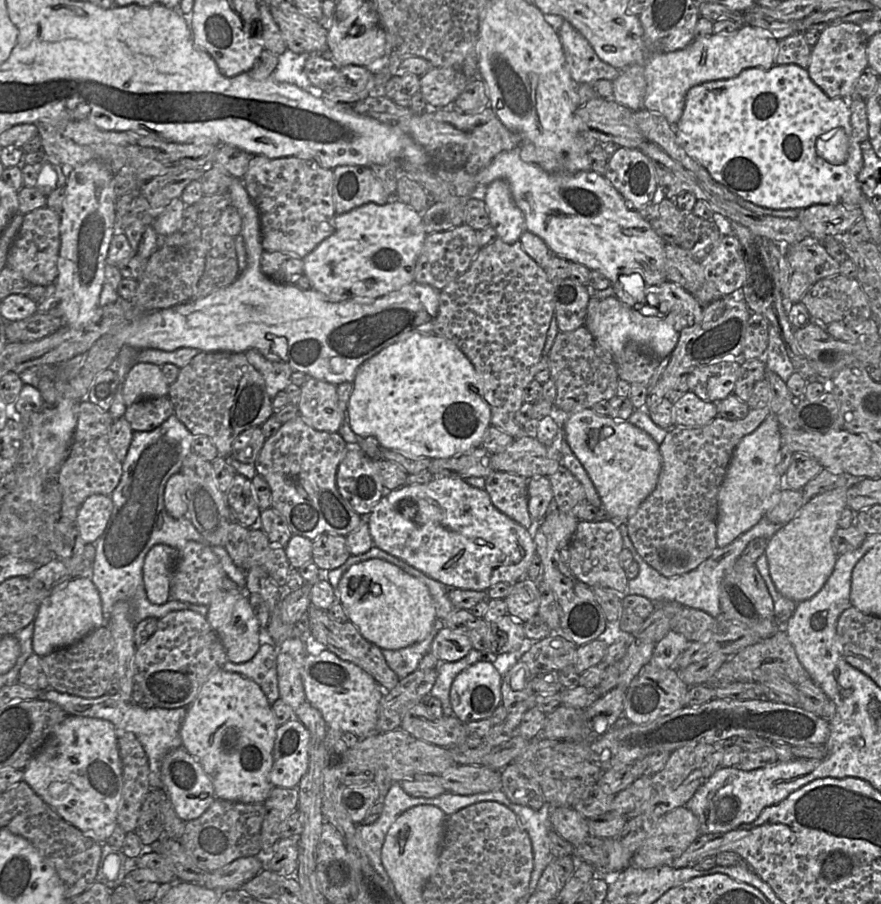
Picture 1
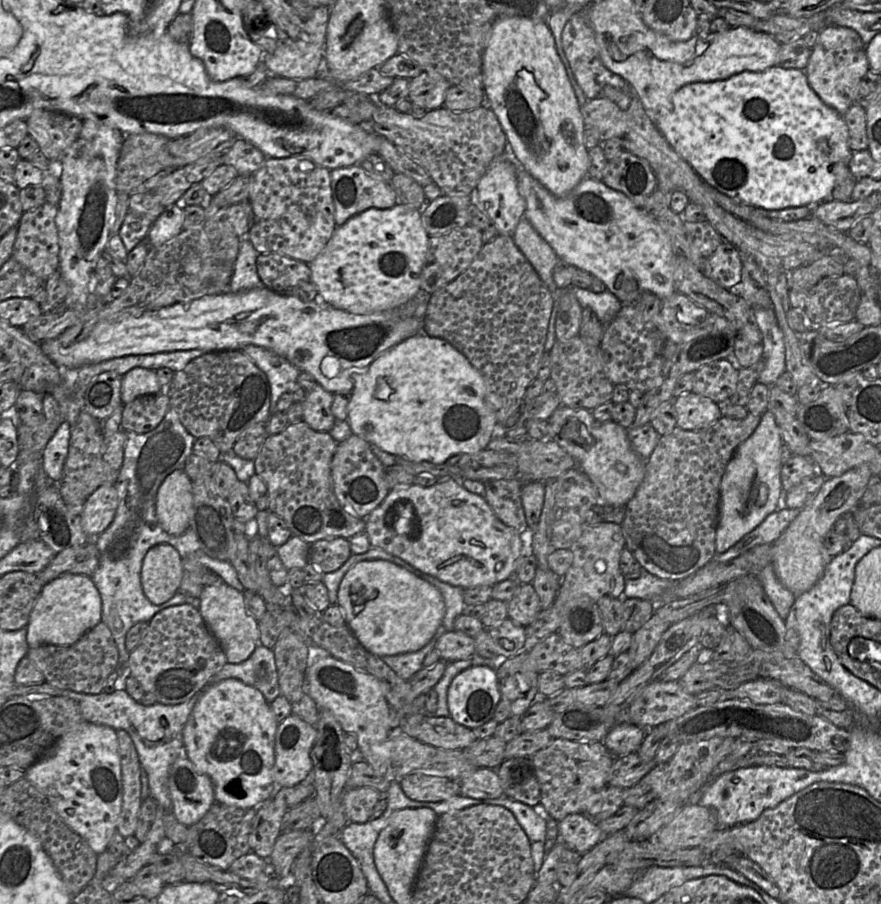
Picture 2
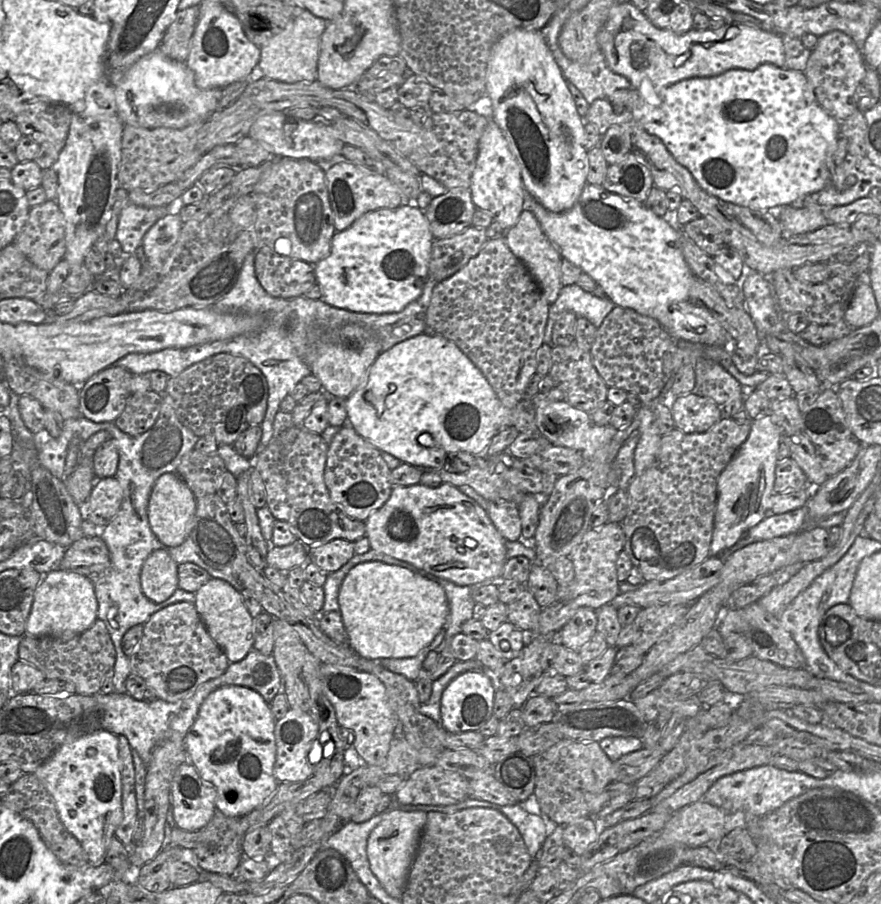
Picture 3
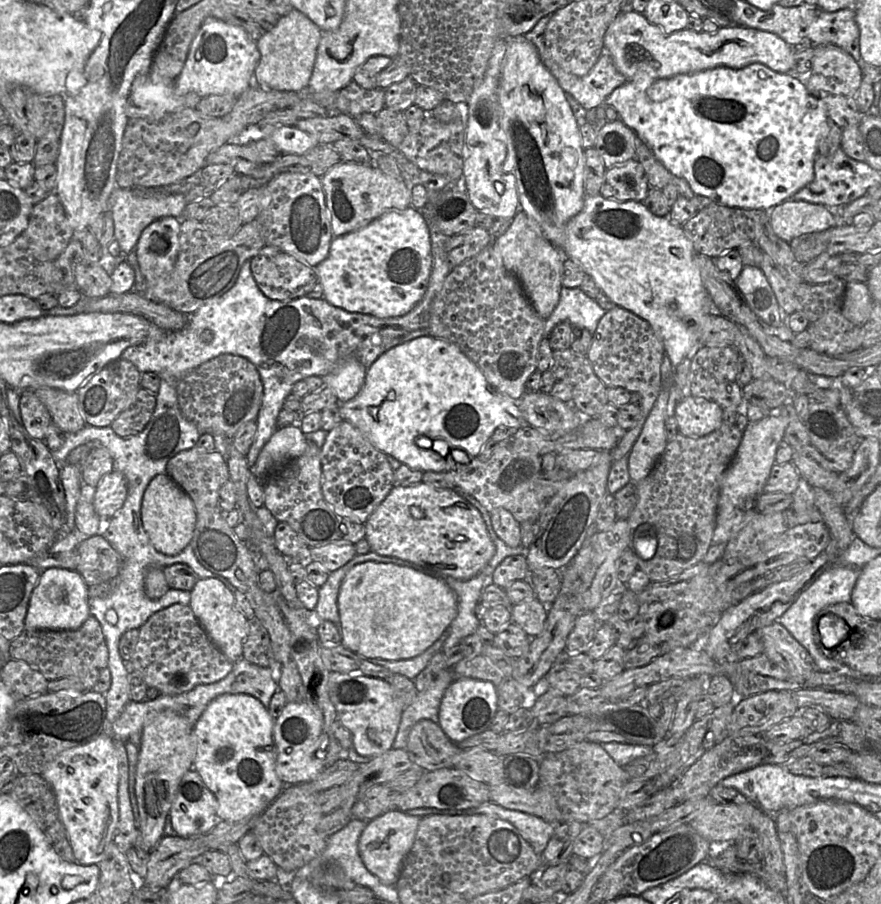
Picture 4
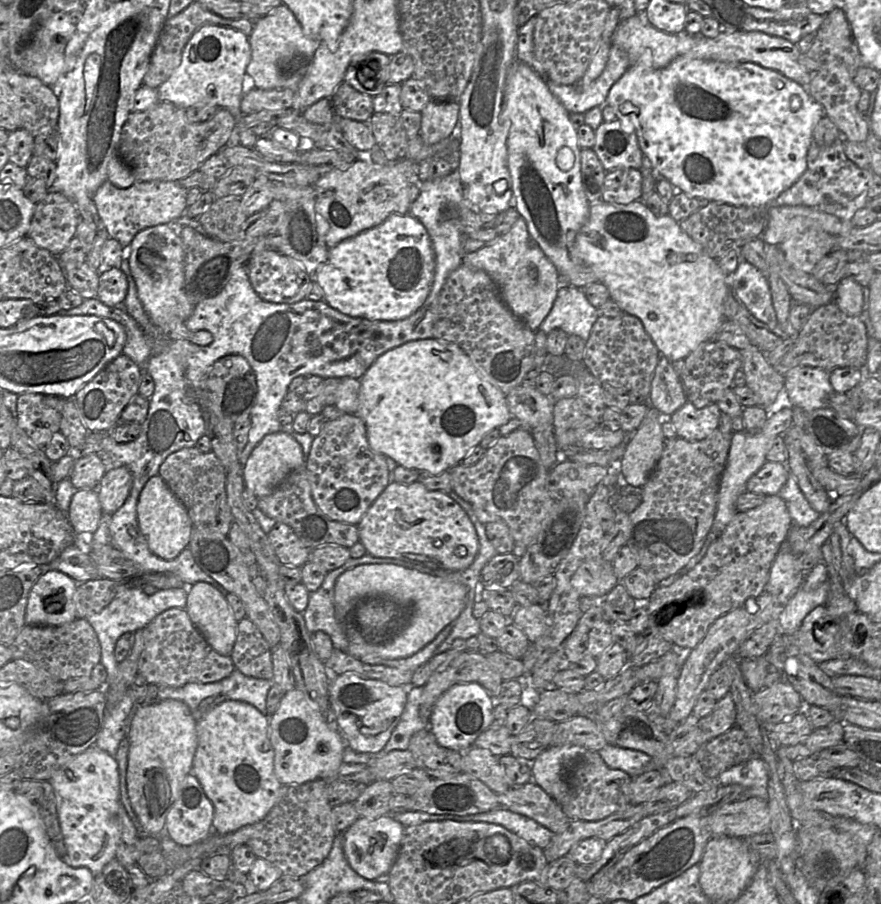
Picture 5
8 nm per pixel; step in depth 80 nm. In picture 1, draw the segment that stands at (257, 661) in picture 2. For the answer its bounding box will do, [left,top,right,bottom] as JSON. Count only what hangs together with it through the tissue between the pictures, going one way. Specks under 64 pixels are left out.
[222,643,280,705]

